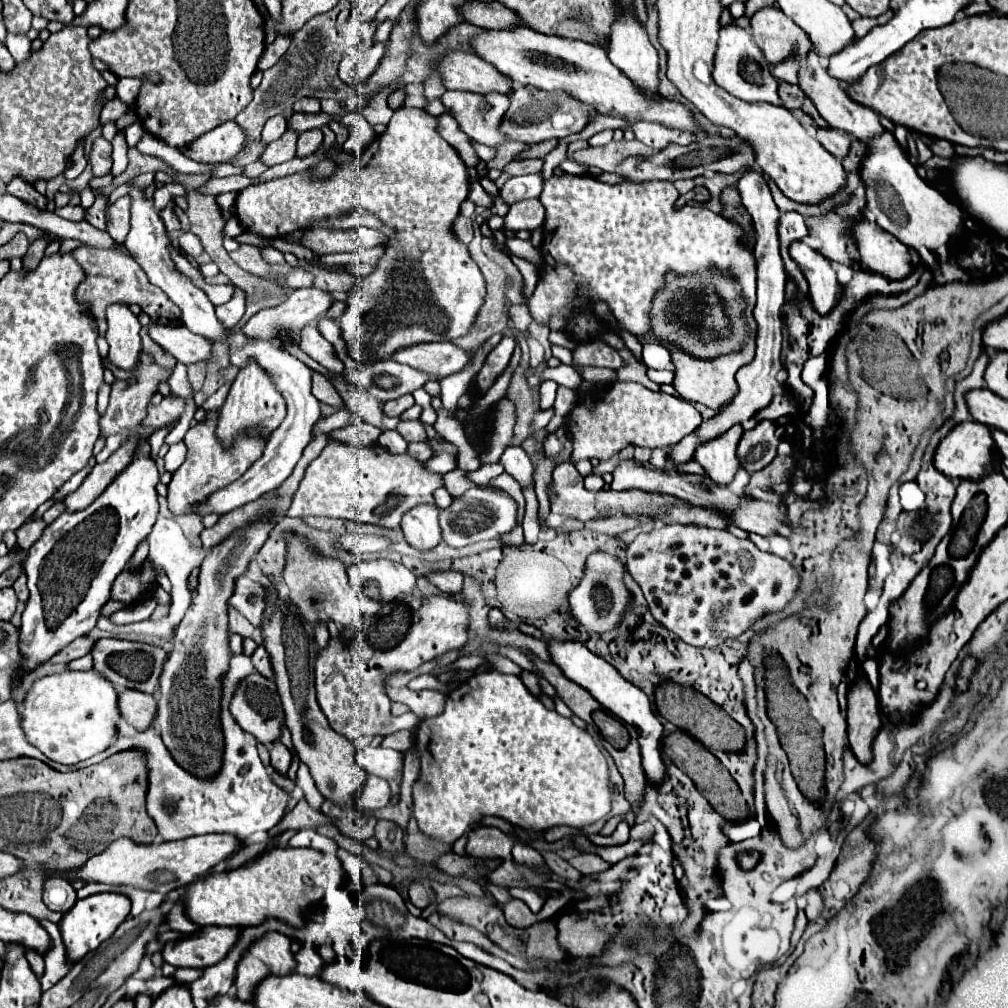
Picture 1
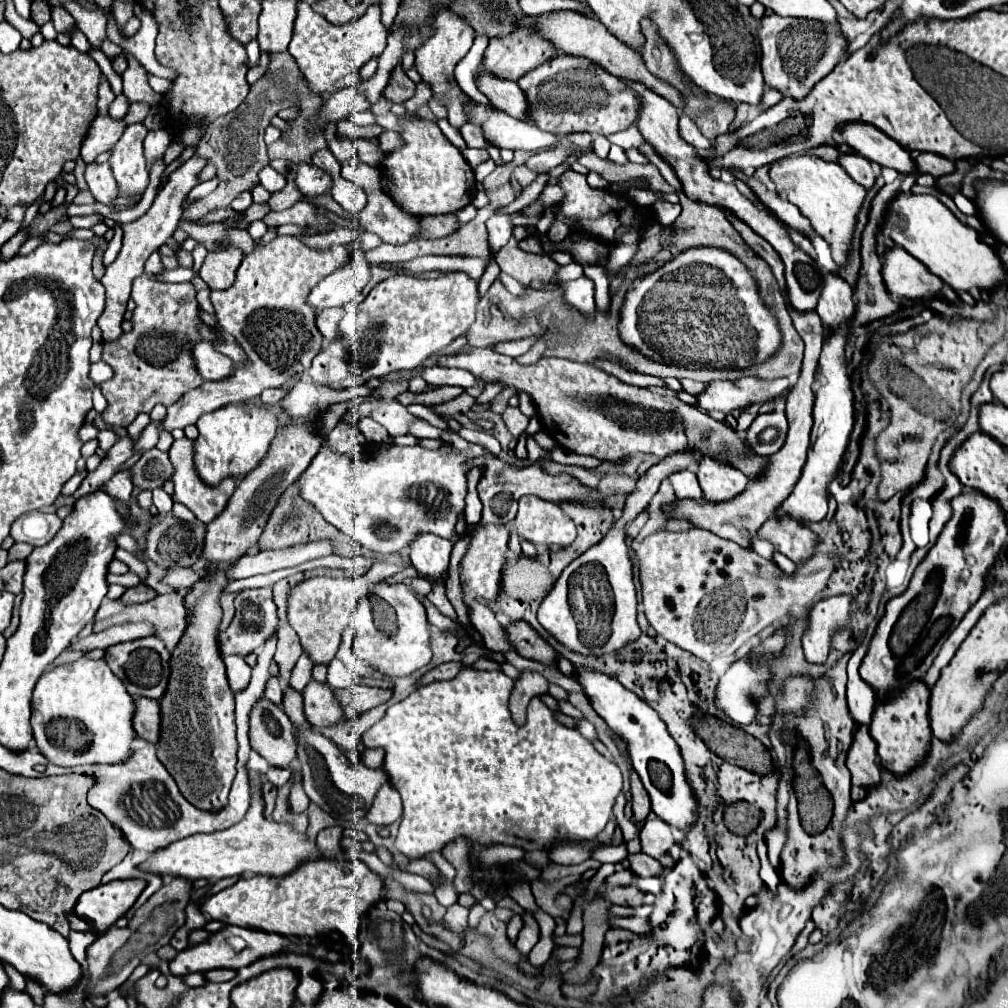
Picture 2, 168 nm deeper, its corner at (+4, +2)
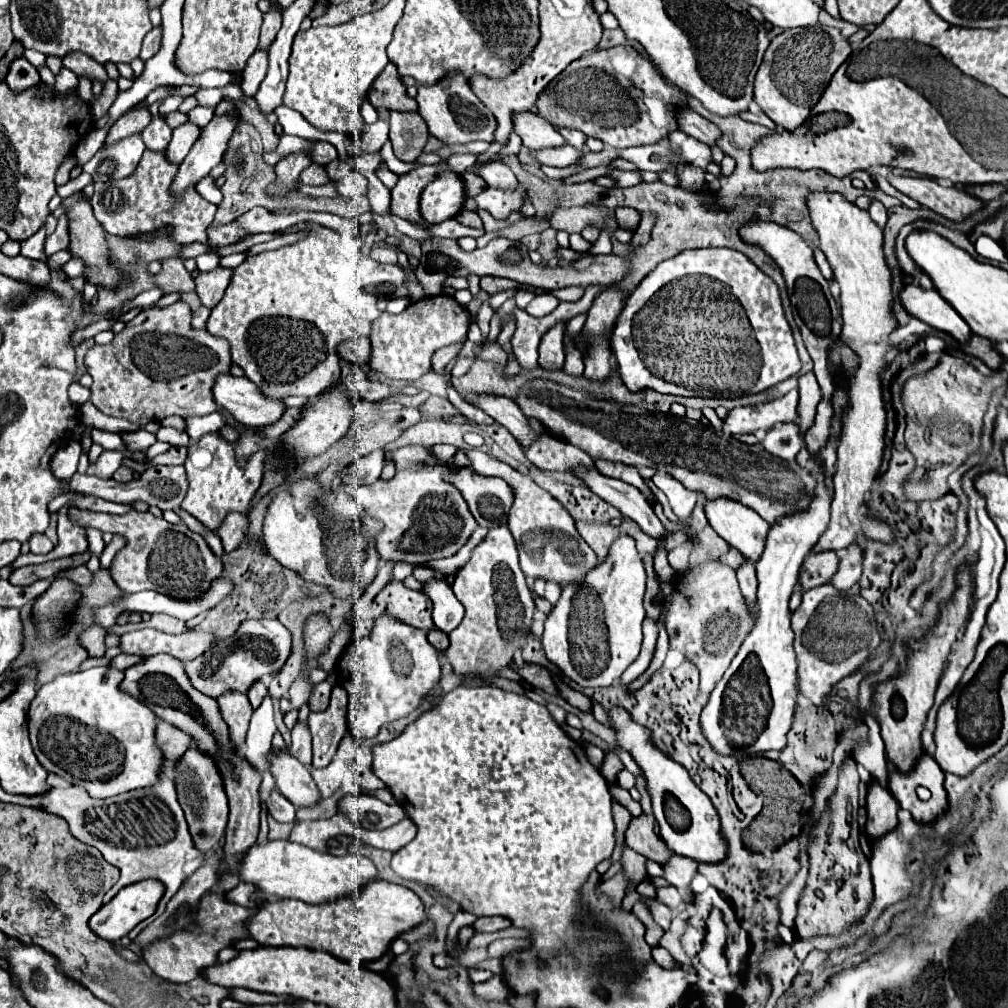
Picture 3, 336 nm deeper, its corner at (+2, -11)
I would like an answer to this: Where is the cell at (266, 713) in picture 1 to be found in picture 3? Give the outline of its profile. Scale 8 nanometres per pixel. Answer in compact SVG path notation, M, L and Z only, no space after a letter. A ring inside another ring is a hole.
M289 749L275 751L267 755L269 759L269 771L275 777L277 789L297 807L311 807L319 801L319 791L305 769L291 753Z

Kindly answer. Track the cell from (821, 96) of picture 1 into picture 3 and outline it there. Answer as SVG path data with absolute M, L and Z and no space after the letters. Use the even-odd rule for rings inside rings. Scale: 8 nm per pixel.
M889 169L887 181L907 197L919 201L921 205L929 207L931 211L951 219L951 221L961 221L969 217L975 209L979 209L983 203L965 193L963 189L957 187L941 187L935 179L929 177L903 177L893 173Z

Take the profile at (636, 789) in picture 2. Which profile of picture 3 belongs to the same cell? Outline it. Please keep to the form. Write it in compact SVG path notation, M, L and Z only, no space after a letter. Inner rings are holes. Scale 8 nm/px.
M641 813L639 817L631 819L629 829L625 833L625 843L641 853L647 859L653 859L657 863L665 863L671 855L671 851L665 847L665 843L653 833L655 817L653 813Z

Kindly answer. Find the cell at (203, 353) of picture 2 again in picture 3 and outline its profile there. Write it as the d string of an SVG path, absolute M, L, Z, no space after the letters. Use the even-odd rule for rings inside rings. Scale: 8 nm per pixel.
M219 373L215 377L213 397L217 407L229 411L239 423L251 427L275 423L285 411L281 401L265 399L253 381L231 373Z

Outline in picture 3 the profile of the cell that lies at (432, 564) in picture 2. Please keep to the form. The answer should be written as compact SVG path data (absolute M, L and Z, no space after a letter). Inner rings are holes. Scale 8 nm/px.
M443 575L431 577L423 585L423 593L433 601L435 627L445 633L451 633L463 619L463 605L453 595L453 589L447 579Z

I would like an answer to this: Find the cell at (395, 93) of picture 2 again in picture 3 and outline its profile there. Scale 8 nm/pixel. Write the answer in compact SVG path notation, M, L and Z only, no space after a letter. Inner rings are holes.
M393 65L385 67L385 73L381 73L381 75L375 79L375 83L373 83L371 91L369 91L369 101L371 101L377 109L385 107L385 109L389 109L389 111L417 111L417 101L407 95L407 89L405 89L405 85L403 85L403 81L401 81L401 77L399 77L399 73L397 73L397 69L395 69Z

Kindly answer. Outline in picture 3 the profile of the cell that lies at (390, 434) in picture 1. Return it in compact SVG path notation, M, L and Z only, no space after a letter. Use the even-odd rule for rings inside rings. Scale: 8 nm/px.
M435 445L435 447L431 447L431 451L433 451L437 457L441 457L441 461L451 461L453 455L457 453L457 449L455 449L453 445Z

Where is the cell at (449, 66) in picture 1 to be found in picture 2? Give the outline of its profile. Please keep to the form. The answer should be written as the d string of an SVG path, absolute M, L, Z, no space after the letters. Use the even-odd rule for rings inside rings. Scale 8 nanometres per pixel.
M481 72L477 76L477 88L491 100L495 108L503 110L505 114L517 120L525 120L525 122L529 120L529 104L517 82L501 80Z

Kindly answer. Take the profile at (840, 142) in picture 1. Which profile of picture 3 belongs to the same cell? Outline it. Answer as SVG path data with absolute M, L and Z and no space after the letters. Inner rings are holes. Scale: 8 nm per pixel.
M871 199L871 203L869 203L869 215L871 215L871 219L875 219L875 223L877 223L879 227L883 227L885 221L887 221L887 209L885 209L885 205L883 205L881 201L877 201L877 199Z

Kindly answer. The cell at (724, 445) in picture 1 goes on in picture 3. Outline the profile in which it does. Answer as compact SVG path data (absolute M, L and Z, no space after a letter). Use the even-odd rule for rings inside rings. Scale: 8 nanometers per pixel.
M729 497L707 499L705 515L717 535L721 535L731 547L739 549L743 557L751 561L761 557L769 523L761 519L751 507Z

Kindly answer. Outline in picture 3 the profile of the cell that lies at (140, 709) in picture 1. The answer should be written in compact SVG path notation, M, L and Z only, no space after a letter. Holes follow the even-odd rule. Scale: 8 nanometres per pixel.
M159 721L155 739L157 739L157 747L161 749L163 757L169 761L177 761L185 753L185 747L189 747L191 737L185 731L181 731L165 721Z

